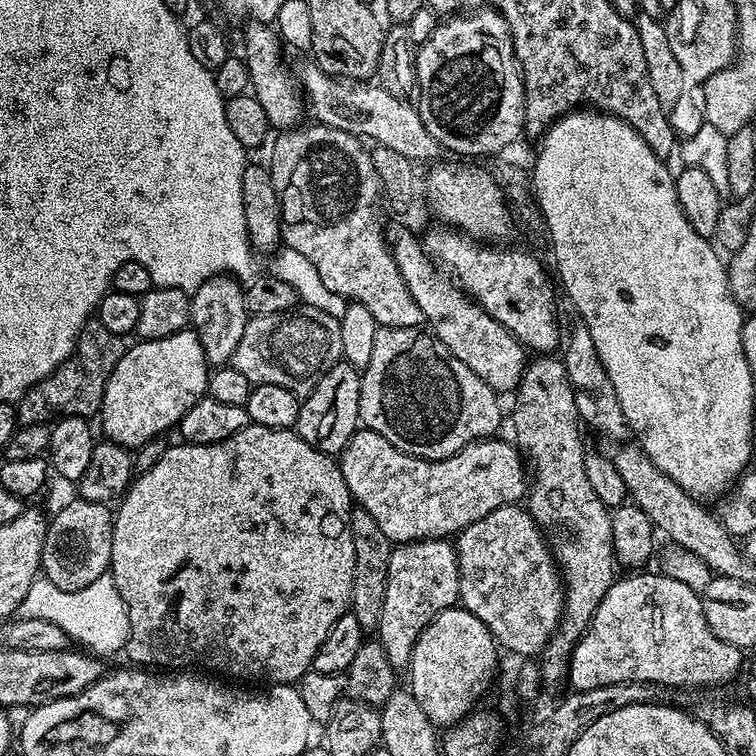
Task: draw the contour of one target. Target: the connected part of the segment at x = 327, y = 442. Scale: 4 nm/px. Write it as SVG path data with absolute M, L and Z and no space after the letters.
M347 362L336 363L314 386L314 390L303 397L300 413L294 430L310 446L319 452L336 458L343 452L350 438L361 427L360 423L360 377L361 369Z

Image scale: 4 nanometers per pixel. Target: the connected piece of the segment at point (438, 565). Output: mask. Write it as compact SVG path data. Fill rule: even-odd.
M451 539L415 540L409 544L397 544L390 554L390 570L386 574L386 602L382 602L382 618L378 629L378 639L390 658L390 666L398 670L407 669L412 662L414 646L426 630L426 626L442 610L453 607L460 599L460 567L456 557L456 545Z

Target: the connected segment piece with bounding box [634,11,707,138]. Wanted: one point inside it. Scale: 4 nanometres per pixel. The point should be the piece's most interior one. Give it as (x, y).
(682, 99)

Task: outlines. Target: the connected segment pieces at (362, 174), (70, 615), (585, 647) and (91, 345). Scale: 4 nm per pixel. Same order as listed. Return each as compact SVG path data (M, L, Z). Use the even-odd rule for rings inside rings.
M315 122L281 131L277 136L272 144L270 171L280 199L283 247L302 254L318 270L326 290L343 296L345 301L364 304L377 325L420 328L425 323L422 310L394 262L386 232L380 229L382 189L365 141L346 130Z
M106 574L98 578L98 582L90 582L86 590L74 590L73 592L63 592L54 586L54 582L43 578L36 579L26 590L26 598L18 606L16 616L19 618L46 618L46 622L54 622L54 626L62 626L64 633L68 635L69 641L76 640L81 649L95 654L100 658L108 658L111 652L116 652L125 647L128 643L128 631L130 630L130 618L126 610L126 602L122 602L122 594L118 594L118 586L114 586L111 575Z
M646 571L628 574L625 580L617 579L606 590L606 598L602 598L590 626L568 658L566 680L575 691L594 690L594 686L610 686L614 682L663 684L672 690L708 688L711 684L724 684L739 674L740 663L743 665L746 660L745 653L738 646L730 646L730 642L722 642L706 626L701 593L670 575L655 576Z
M89 319L76 340L76 349L15 405L17 421L28 427L35 424L51 425L62 416L95 417L102 406L106 382L110 374L114 374L114 366L118 366L125 351L125 337L110 334L100 320Z

